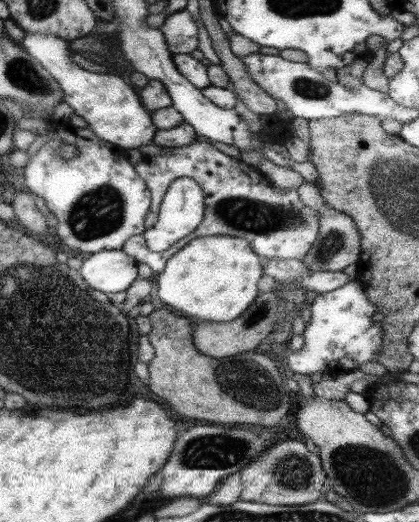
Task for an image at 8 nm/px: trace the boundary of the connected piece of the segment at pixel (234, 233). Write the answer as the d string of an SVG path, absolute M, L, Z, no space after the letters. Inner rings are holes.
M193 141L185 147L173 147L159 155L143 155L140 161L133 165L133 169L150 191L151 203L144 223L146 228L150 228L156 222L161 197L174 179L192 179L203 192L203 219L191 233L175 241L165 251L149 251L142 235L132 235L125 240L120 250L132 257L137 264L145 263L153 273L161 273L167 259L181 247L185 247L191 239L205 235L241 237L262 260L271 258L302 260L317 235L319 229L317 212L301 203L296 190L283 188L277 191L256 167L219 152L209 143Z

